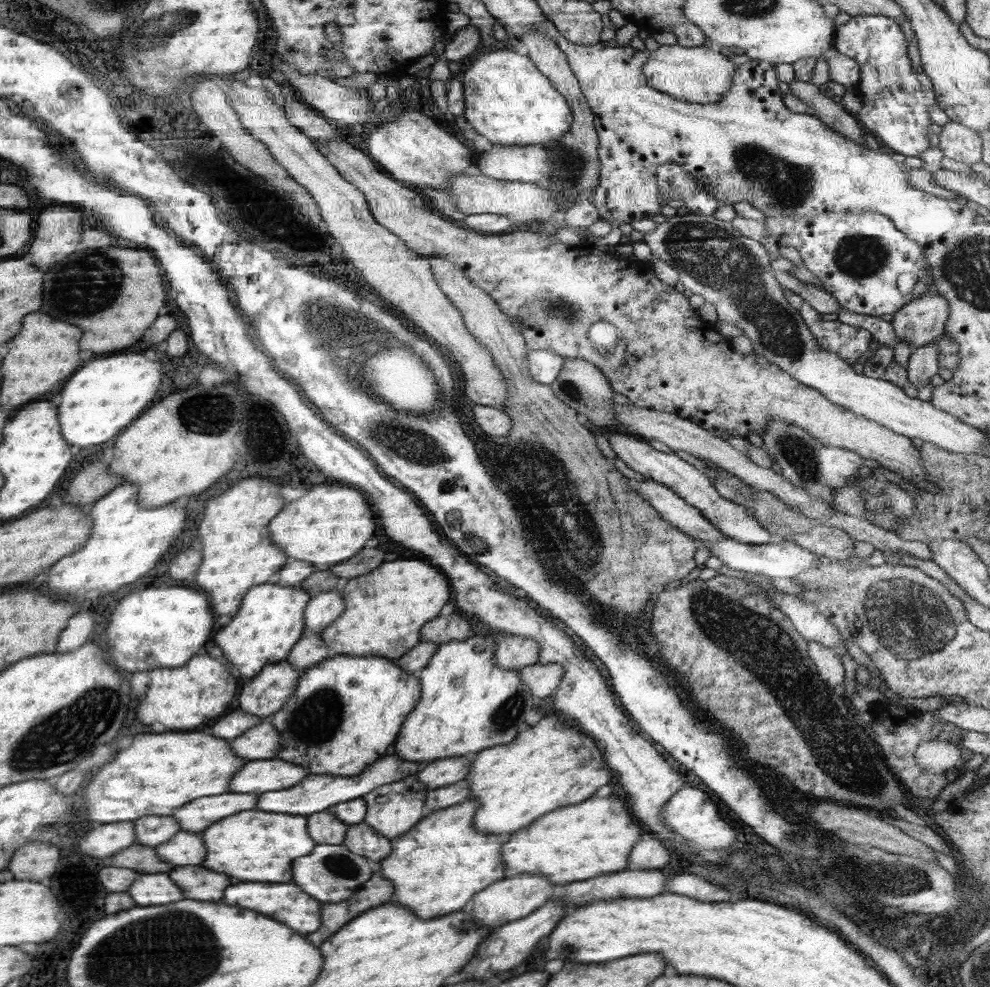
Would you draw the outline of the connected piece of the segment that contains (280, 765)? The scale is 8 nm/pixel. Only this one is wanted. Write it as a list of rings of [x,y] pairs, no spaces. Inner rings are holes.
[[[252,760],[236,774],[236,778],[232,778],[232,792],[260,794],[286,790],[302,782],[310,773],[306,768],[284,760]]]

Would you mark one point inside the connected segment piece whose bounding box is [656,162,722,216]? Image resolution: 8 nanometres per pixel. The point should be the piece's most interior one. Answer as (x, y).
(673, 182)

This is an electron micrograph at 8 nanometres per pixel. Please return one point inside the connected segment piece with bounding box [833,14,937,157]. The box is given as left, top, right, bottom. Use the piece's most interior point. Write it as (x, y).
(896, 100)

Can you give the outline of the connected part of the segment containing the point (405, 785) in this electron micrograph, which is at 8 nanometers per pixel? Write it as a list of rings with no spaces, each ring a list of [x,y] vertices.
[[[412,774],[402,780],[390,782],[388,785],[372,790],[371,793],[363,796],[367,804],[364,823],[386,838],[402,837],[403,834],[410,832],[410,828],[414,829],[431,812],[426,807],[427,791],[423,782],[420,782],[420,779]]]

